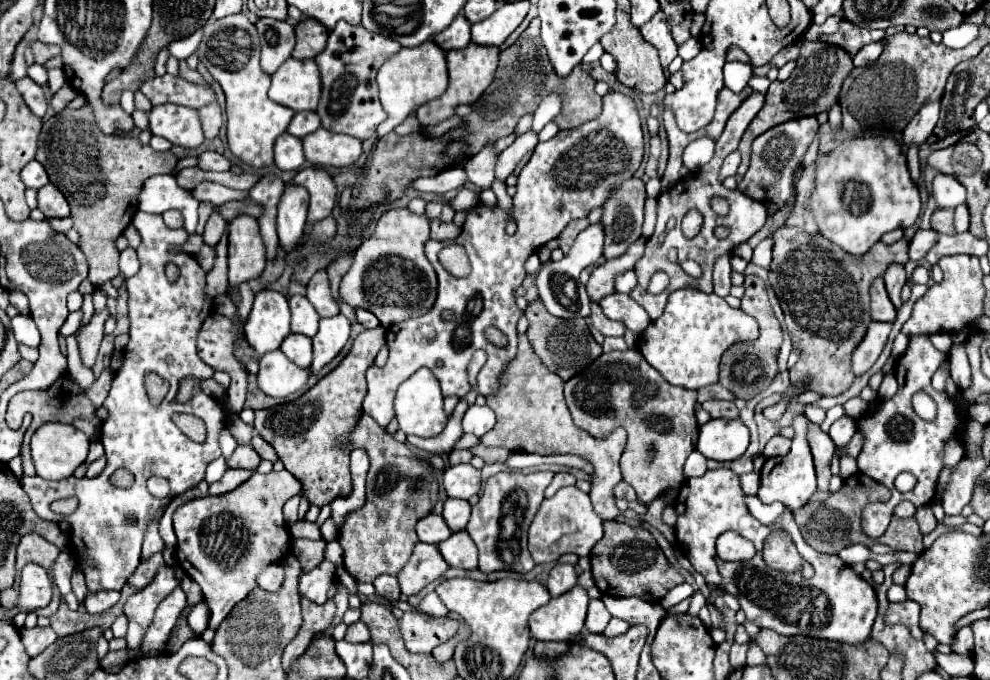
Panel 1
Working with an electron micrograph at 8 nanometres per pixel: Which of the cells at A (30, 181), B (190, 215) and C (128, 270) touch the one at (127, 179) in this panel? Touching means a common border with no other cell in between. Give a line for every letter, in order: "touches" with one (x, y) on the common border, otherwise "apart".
A: touches (44, 169)
B: touches (144, 183)
C: touches (118, 262)

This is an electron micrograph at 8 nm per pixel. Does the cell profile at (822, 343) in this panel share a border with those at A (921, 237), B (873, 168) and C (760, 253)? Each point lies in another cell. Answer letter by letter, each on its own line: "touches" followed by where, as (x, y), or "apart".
A: touches (907, 250)
B: touches (843, 247)
C: touches (771, 251)

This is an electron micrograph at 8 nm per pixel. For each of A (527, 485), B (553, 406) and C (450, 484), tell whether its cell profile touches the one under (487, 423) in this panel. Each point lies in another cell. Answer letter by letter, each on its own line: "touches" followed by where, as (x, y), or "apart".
A: apart
B: touches (495, 419)
C: apart

